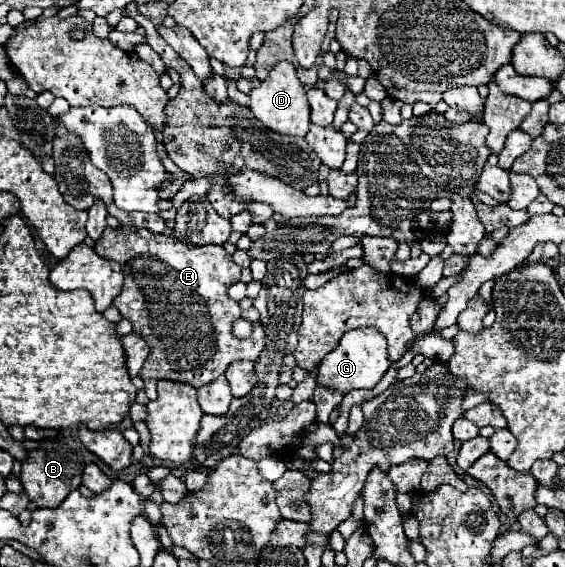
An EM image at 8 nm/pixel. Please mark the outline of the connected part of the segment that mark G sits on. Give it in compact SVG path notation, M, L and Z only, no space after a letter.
M352 329L342 337L338 347L322 359L318 367L318 383L334 387L342 393L348 393L352 389L372 389L382 379L388 367L390 359L382 333L378 333L378 329Z

